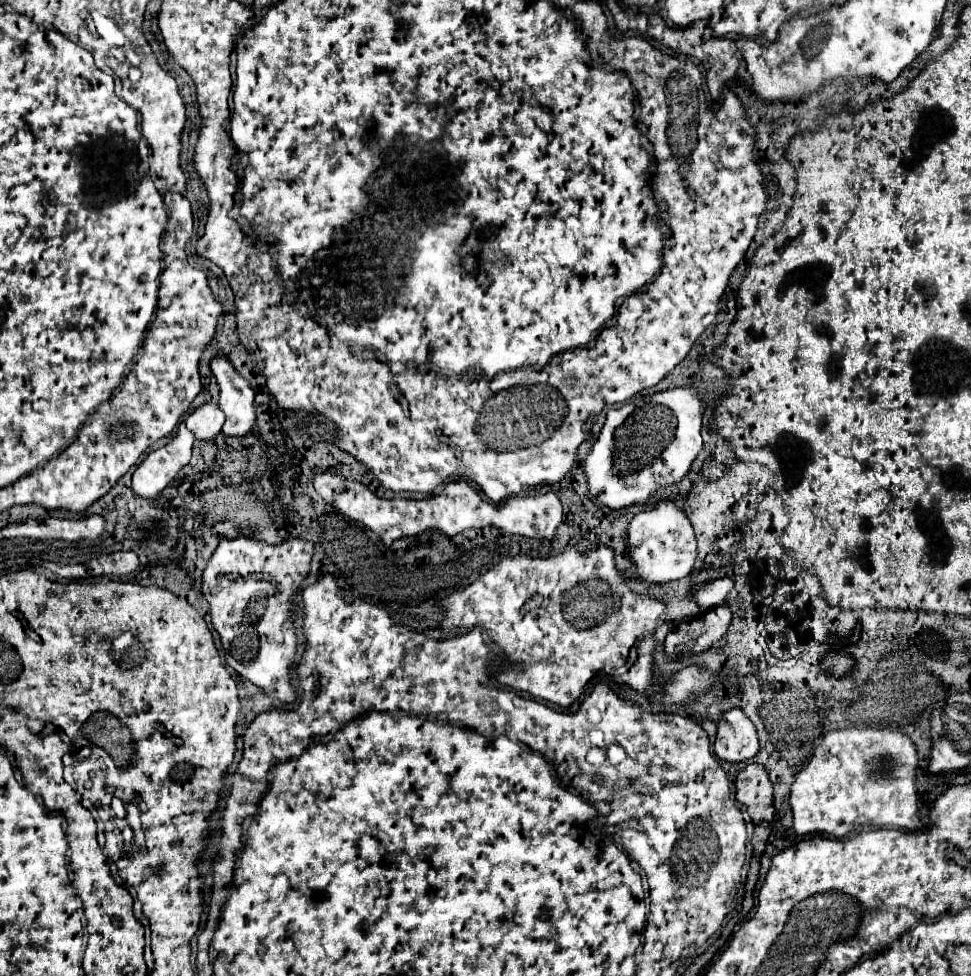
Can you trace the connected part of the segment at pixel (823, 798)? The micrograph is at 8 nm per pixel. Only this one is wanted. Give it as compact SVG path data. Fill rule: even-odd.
M889 728L829 732L791 786L793 830L799 836L819 832L837 838L862 825L919 830L921 820L915 790L917 762L913 742L901 732Z

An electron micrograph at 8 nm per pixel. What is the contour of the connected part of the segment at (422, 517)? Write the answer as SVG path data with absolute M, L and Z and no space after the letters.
M331 472L317 474L313 478L313 486L325 498L325 502L333 504L345 516L365 524L369 530L379 534L385 546L391 546L393 540L399 540L403 536L415 536L425 530L441 530L447 536L455 536L469 528L489 528L489 526L527 538L553 538L557 526L563 522L563 506L555 492L547 492L541 496L517 496L501 504L491 504L483 500L473 486L459 480L459 482L449 482L445 494L437 494L429 500L405 500L405 498L385 500L377 498L365 484Z

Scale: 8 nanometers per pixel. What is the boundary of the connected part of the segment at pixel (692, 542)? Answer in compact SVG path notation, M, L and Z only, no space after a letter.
M657 500L655 506L647 512L639 512L627 534L627 554L637 566L641 580L649 582L671 582L689 576L697 558L697 538L693 526L685 512L675 506L673 500Z

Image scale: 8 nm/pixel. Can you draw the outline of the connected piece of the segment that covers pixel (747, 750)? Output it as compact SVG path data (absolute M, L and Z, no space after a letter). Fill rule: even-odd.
M735 708L723 714L715 740L715 754L727 762L747 762L759 752L757 728Z

